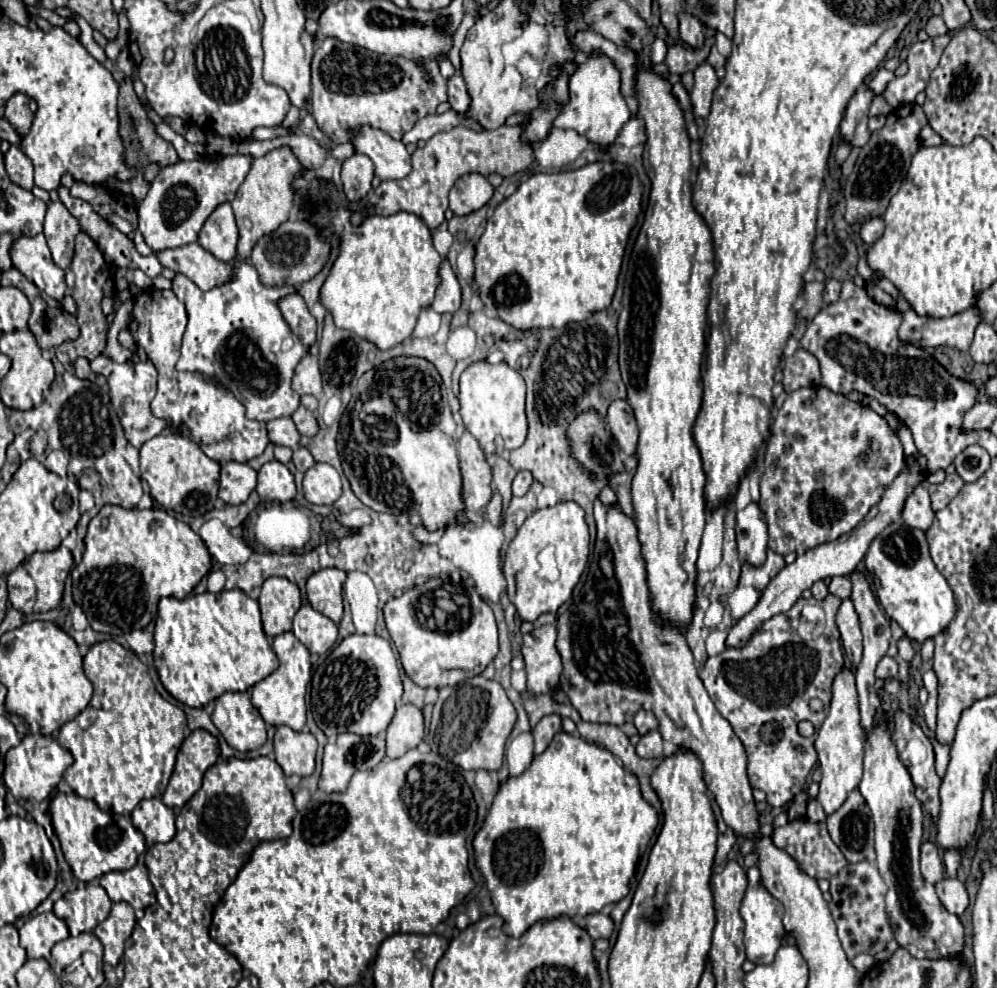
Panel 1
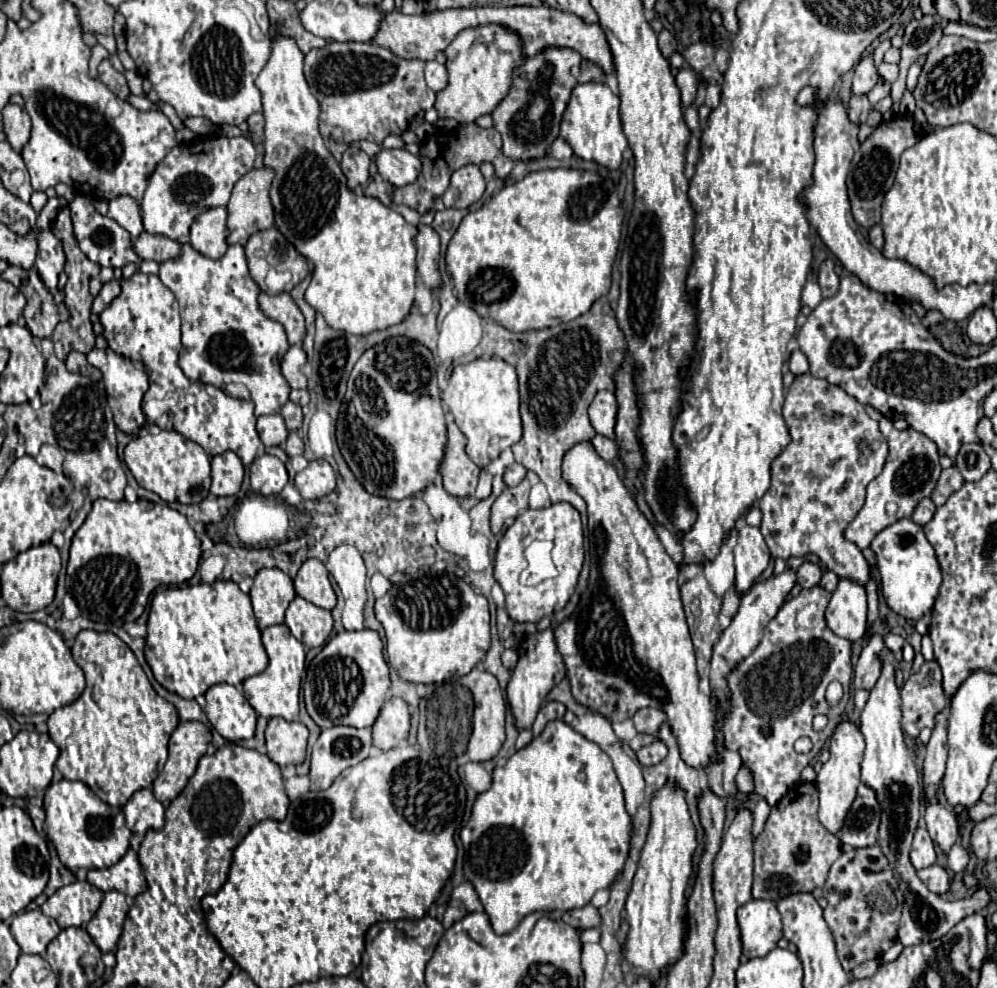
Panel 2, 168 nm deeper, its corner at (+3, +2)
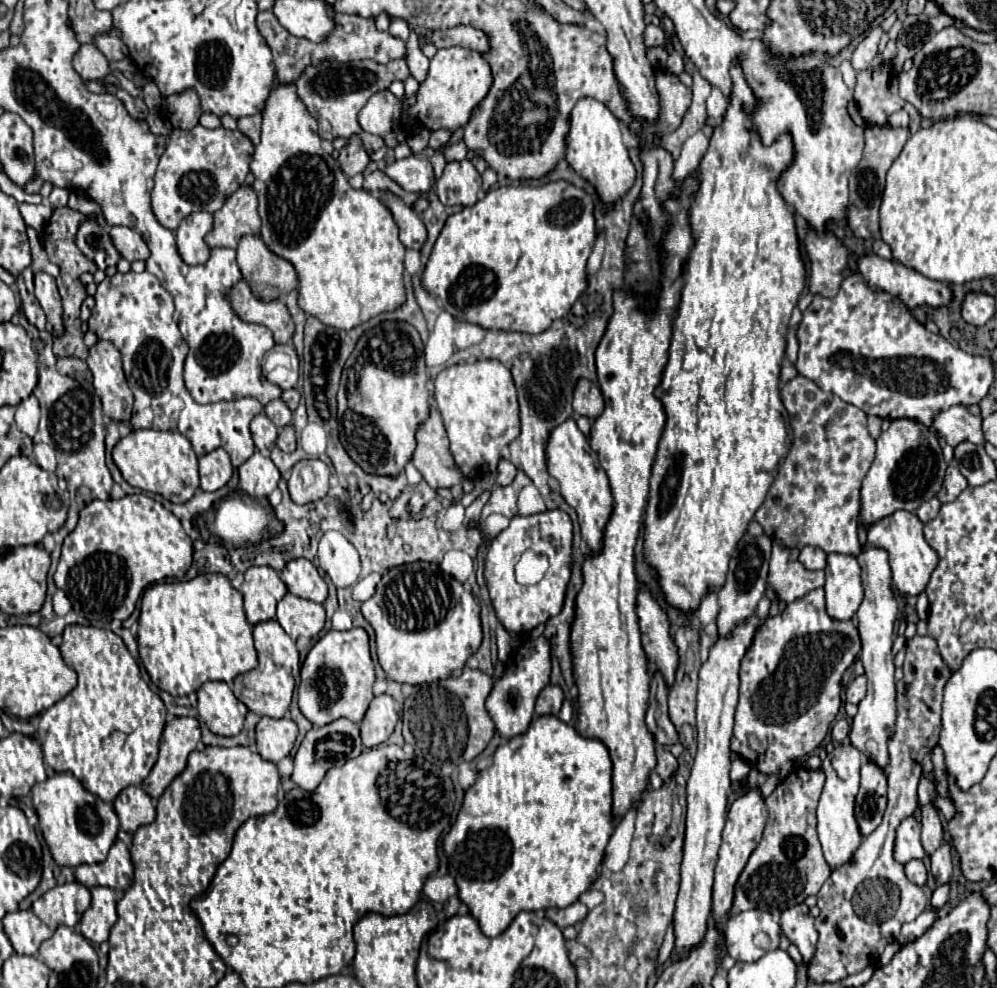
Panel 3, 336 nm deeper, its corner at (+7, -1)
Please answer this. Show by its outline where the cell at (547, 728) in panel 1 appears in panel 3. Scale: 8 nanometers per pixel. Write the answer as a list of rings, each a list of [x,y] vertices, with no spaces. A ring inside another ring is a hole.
[[[547,685],[541,689],[535,705],[535,715],[557,715],[563,703],[563,689],[557,685]]]

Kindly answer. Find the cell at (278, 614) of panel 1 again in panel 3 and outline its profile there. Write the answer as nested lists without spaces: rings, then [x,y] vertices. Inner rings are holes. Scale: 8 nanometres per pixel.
[[[249,567],[241,585],[245,613],[251,625],[275,619],[275,605],[285,597],[287,587],[271,567]]]

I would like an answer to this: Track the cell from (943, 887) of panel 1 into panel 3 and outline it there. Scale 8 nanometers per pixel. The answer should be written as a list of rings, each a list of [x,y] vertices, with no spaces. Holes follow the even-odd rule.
[[[909,861],[905,863],[905,875],[909,881],[913,881],[915,885],[923,887],[927,881],[927,869],[923,865],[923,861]]]

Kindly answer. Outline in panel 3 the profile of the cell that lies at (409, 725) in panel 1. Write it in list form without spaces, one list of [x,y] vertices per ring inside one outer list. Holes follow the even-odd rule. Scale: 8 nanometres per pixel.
[[[391,695],[373,697],[359,729],[363,747],[377,747],[387,741],[397,723],[397,709]]]

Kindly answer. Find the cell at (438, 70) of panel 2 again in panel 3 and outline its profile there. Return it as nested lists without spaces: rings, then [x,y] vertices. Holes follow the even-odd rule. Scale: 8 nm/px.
[[[414,31],[410,32],[409,39],[407,39],[407,55],[405,55],[407,67],[411,71],[411,75],[421,83],[425,79],[425,73],[429,69],[429,59],[421,53],[419,47],[419,37],[415,35]]]

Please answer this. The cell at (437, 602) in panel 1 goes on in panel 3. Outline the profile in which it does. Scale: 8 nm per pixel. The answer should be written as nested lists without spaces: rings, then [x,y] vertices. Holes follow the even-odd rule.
[[[427,561],[387,571],[375,595],[361,605],[363,617],[375,629],[377,659],[387,679],[409,685],[461,675],[465,661],[481,645],[479,611],[479,601],[459,581]]]

